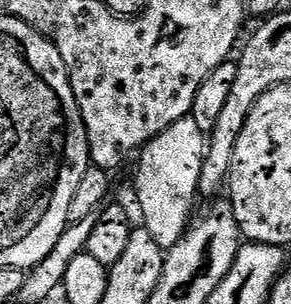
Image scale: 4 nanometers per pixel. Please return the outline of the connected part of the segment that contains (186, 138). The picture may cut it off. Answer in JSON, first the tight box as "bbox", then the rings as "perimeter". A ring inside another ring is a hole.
{"bbox":[135,118,207,250],"perimeter":[[[188,118],[178,120],[160,136],[154,136],[147,147],[138,153],[135,196],[143,211],[143,224],[152,242],[162,250],[169,250],[182,238],[192,219],[191,207],[199,192],[199,179],[203,176],[203,151],[207,148],[203,140],[206,140],[204,132],[197,126],[197,122]]]}

